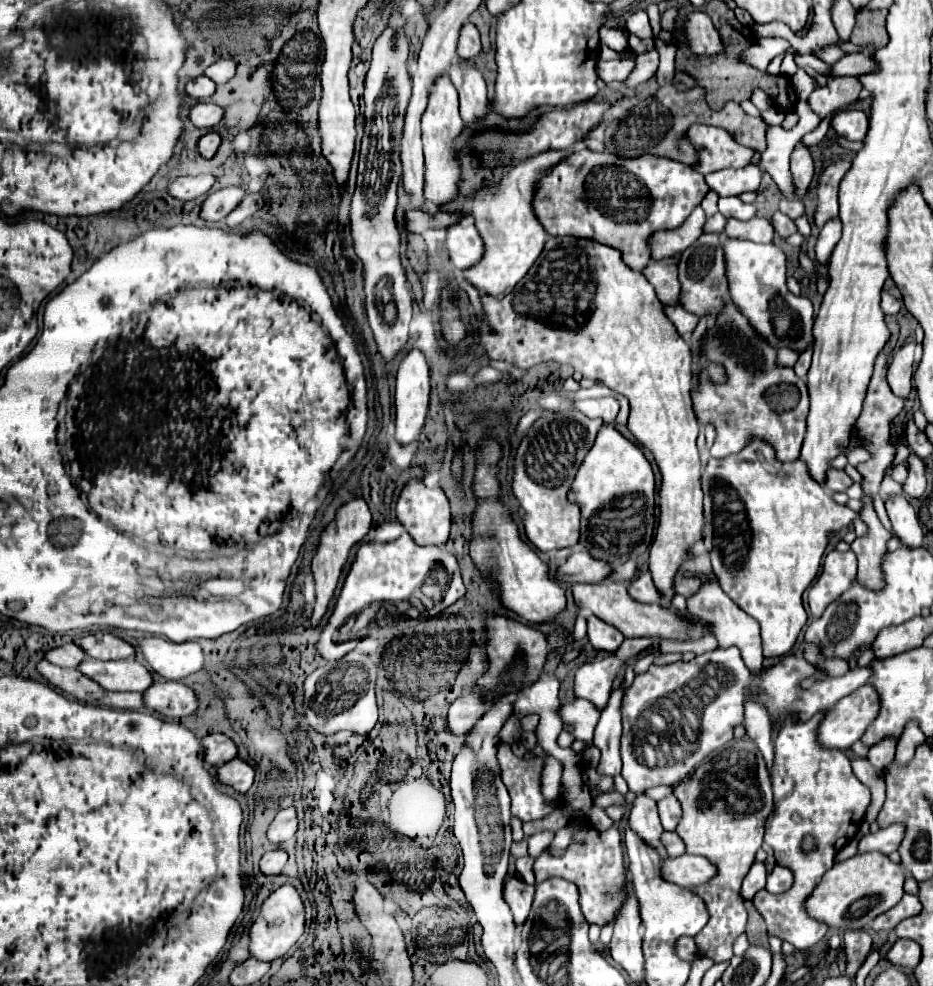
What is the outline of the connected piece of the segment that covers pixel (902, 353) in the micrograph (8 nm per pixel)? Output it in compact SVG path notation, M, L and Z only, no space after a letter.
M904 346L896 352L890 368L888 368L888 382L892 392L906 400L912 388L912 364L914 364L914 350L910 346Z

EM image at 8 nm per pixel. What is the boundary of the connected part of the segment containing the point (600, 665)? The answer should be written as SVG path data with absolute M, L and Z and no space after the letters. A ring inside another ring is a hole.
M626 638L612 656L604 658L602 662L584 664L576 672L574 680L576 696L590 700L598 710L604 710L618 674L634 656L646 652L652 644L654 644L652 638Z

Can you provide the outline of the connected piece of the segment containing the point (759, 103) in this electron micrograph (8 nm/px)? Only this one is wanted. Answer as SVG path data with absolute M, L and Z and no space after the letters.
M754 90L754 94L752 94L752 104L754 104L760 112L764 112L766 108L772 106L772 102L770 102L770 98L768 98L768 94L766 94L764 90Z

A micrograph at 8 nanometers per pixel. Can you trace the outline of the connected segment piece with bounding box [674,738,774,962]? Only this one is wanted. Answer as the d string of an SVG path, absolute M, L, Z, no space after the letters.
M750 738L732 740L728 746L710 754L690 778L684 778L674 790L674 796L684 810L676 834L684 840L686 850L704 856L718 866L718 878L694 890L704 898L710 914L706 928L694 940L700 956L722 962L734 956L734 940L744 934L746 928L746 908L740 898L740 884L754 864L754 854L762 846L766 818L774 808L770 774L760 750Z

